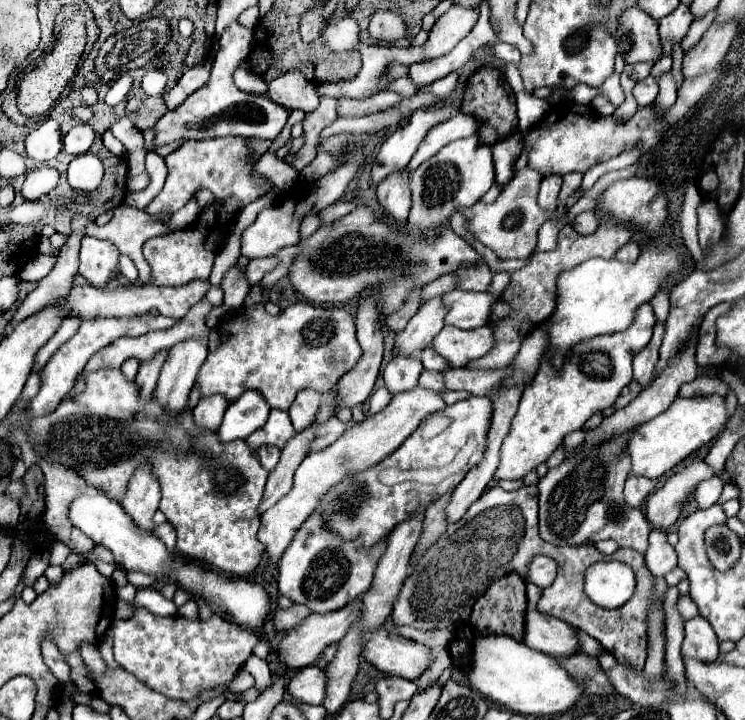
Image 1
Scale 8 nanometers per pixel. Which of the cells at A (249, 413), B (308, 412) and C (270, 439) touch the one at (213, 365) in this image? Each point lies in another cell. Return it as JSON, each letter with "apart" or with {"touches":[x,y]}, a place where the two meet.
{"A":{"touches":[256,391]},"B":{"touches":[304,389]},"C":{"touches":[280,409]}}

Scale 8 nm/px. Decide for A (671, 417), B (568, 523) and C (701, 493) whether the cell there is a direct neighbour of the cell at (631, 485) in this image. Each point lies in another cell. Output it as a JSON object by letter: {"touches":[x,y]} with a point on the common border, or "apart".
{"A":{"touches":[642,476]},"B":{"touches":[623,497]},"C":"apart"}

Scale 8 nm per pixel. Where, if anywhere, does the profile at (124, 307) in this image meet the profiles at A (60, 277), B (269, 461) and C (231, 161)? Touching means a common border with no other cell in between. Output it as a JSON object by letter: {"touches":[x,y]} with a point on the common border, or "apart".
{"A":{"touches":[68,293]},"B":"apart","C":{"touches":[179,285]}}

